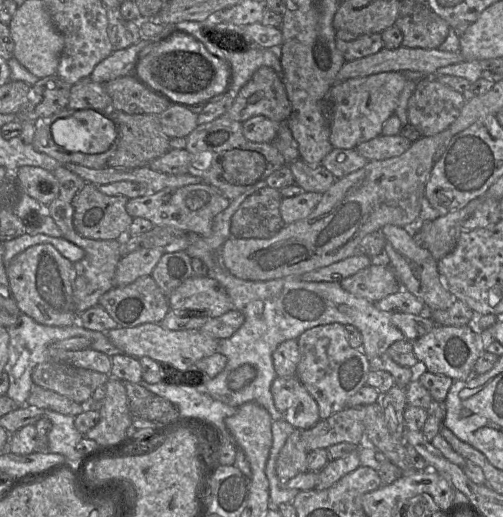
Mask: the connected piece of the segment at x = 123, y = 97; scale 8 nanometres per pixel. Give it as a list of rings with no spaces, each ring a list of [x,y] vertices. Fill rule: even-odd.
[[[135,75],[118,77],[104,84],[112,100],[112,109],[128,114],[159,115],[172,103],[151,89]]]

